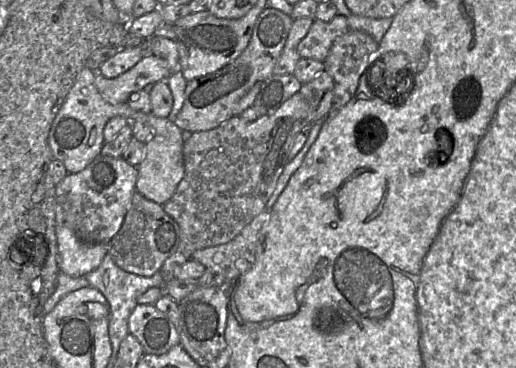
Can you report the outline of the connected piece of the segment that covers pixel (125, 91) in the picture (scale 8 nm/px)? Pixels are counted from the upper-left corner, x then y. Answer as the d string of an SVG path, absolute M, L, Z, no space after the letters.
M152 53L145 54L132 68L115 78L94 72L94 84L102 98L110 104L127 103L129 96L148 84L166 81L171 74L168 62Z

